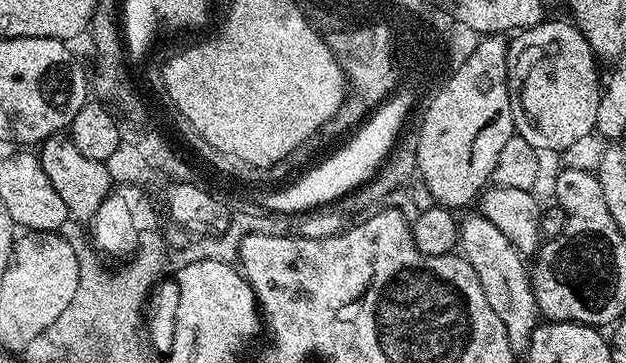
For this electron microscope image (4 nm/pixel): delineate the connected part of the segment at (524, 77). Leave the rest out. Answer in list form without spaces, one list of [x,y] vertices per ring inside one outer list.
[[[545,19],[537,26],[527,27],[525,30],[514,34],[508,42],[507,48],[507,87],[510,89],[510,108],[513,111],[516,134],[520,135],[523,140],[528,141],[529,145],[532,145],[540,153],[546,153],[546,151],[563,151],[577,144],[590,134],[592,135],[595,131],[597,105],[600,104],[603,88],[601,75],[599,79],[597,66],[599,66],[599,61],[595,58],[592,47],[586,41],[584,35],[581,34],[578,27],[575,26],[574,22],[570,20],[550,21],[550,19]]]

